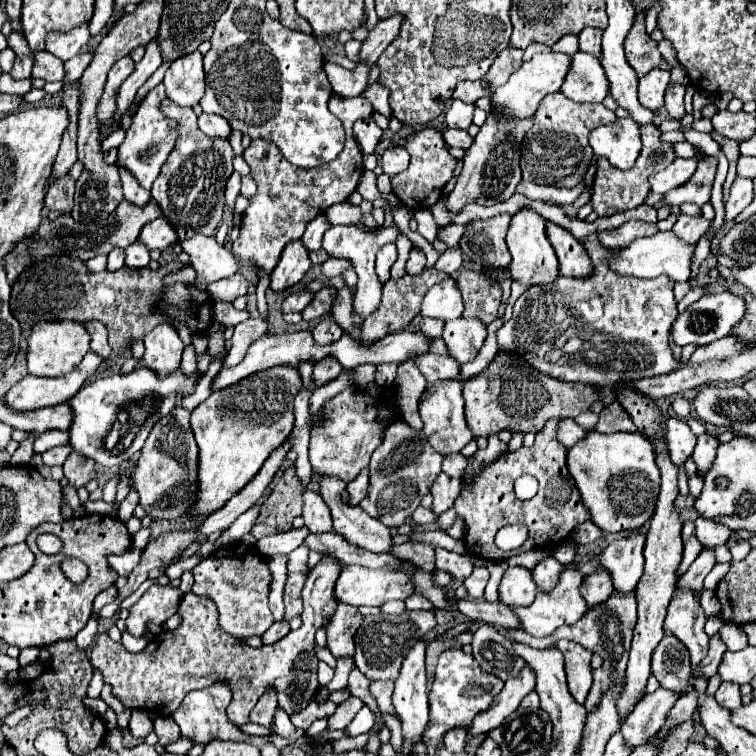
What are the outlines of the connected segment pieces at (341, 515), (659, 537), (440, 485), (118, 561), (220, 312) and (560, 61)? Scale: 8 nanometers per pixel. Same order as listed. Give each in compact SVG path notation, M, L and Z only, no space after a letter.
M324 475L320 481L320 495L332 511L334 531L338 531L346 541L358 545L366 551L388 553L392 547L392 535L378 519L372 519L362 507L348 507L342 501L342 489L346 483L338 477Z
M658 443L656 451L658 451L658 467L660 467L660 473L662 473L662 487L660 487L660 495L658 495L658 501L656 501L656 513L654 513L654 517L650 521L650 529L646 533L644 575L640 577L638 587L636 587L638 623L634 627L634 639L632 639L632 649L630 649L630 659L628 659L628 669L626 669L624 693L618 699L620 719L624 719L634 709L634 705L640 701L640 697L644 695L646 679L650 677L650 657L652 657L652 651L656 649L656 645L664 637L662 623L664 623L664 617L666 617L668 603L670 603L670 599L676 591L678 565L680 565L680 559L682 559L682 539L680 539L682 521L680 521L678 511L674 507L674 499L678 497L678 467L668 459L664 443Z
M440 473L438 479L432 485L432 491L430 491L432 497L434 497L434 501L432 501L434 515L446 513L454 505L456 497L460 495L460 489L462 489L462 481L460 479L452 479L446 473Z
M132 547L132 549L128 549L128 551L122 553L122 555L112 555L112 557L108 557L108 563L110 563L110 567L112 567L118 575L128 577L128 575L132 573L132 569L138 565L138 559L140 559L140 549Z
M216 301L214 303L214 315L216 315L216 321L224 323L224 325L238 325L246 319L250 319L250 311L244 309L244 311L234 311L230 303L226 301Z
M536 53L512 75L512 79L508 79L506 85L498 87L498 91L492 95L492 107L500 107L504 113L510 113L510 117L518 119L534 115L534 109L540 105L544 95L560 91L564 75L568 75L568 67L572 67L572 55L568 53Z

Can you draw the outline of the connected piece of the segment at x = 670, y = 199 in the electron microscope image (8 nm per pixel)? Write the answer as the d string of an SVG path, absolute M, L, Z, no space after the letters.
M702 157L698 161L696 173L692 175L692 179L688 179L688 183L684 183L684 187L676 187L662 195L662 205L680 207L684 203L696 203L702 207L710 199L716 165L718 161L714 157Z

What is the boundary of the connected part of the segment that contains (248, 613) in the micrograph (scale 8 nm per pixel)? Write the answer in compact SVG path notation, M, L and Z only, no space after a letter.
M252 547L252 555L244 555L244 559L228 549L218 549L210 557L206 557L200 565L196 565L192 573L194 573L192 593L208 597L216 603L220 613L218 623L220 629L224 629L226 633L234 637L262 635L274 623L266 599L266 591L270 585L270 571L256 547Z

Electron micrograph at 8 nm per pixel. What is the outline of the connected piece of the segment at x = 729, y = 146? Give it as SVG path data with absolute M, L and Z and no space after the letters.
M715 130L712 132L712 138L716 142L718 142L718 144L720 145L722 151L724 152L724 154L729 162L728 174L727 174L726 180L722 186L722 192L724 195L723 201L725 204L727 199L729 198L730 187L733 183L733 180L737 176L736 165L737 165L737 160L740 156L740 152L739 152L740 143L738 143L738 141L734 141L732 139L728 139L724 136L720 135Z

